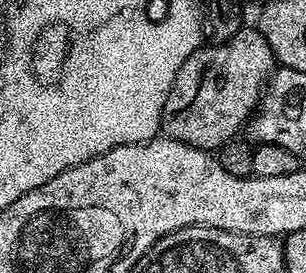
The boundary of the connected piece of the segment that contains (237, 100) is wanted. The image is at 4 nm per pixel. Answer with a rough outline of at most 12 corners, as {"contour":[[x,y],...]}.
{"contour":[[242,25],[175,76],[164,137],[210,152],[246,129],[275,73]]}

